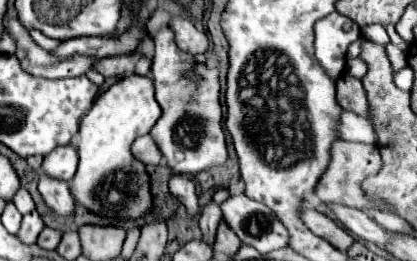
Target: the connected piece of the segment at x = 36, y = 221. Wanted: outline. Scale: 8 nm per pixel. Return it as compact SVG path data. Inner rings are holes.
M32 210L32 212L28 212L28 214L24 216L22 228L20 228L20 232L18 232L18 238L20 238L22 242L26 242L26 244L34 244L36 238L38 238L38 234L42 232L42 228L44 228L44 222L42 222L40 214L38 214L36 210Z

